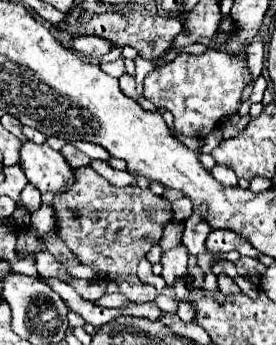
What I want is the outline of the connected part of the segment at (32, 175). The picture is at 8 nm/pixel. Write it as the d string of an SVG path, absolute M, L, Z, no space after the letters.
M25 141L21 147L19 165L29 183L41 193L53 193L55 197L61 197L75 183L75 173L65 157L59 151L53 151L49 145Z

